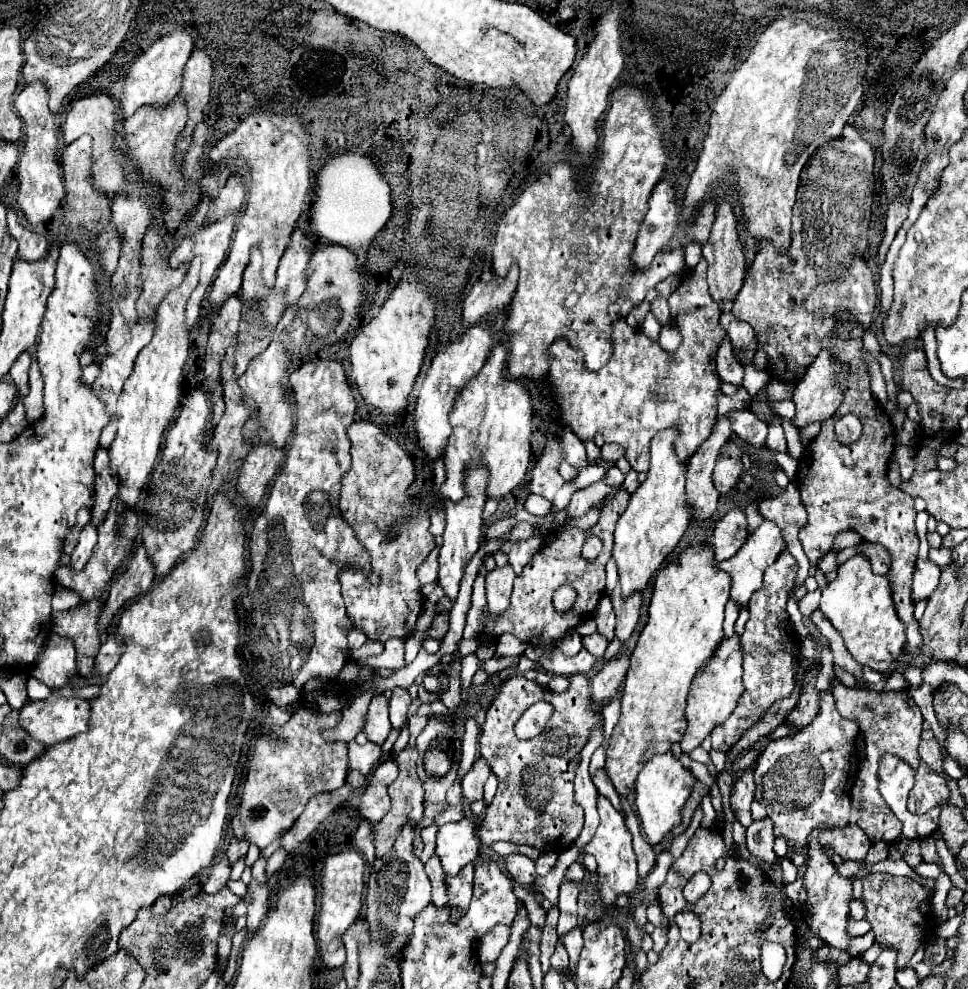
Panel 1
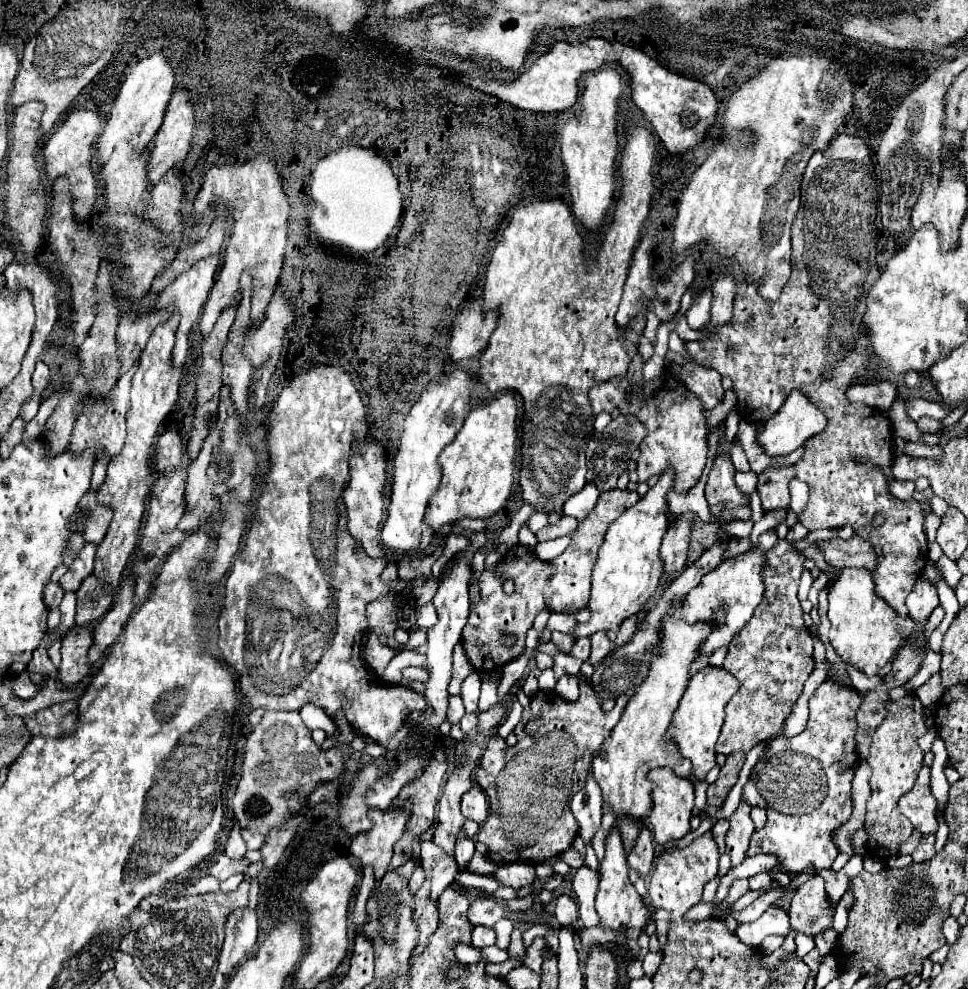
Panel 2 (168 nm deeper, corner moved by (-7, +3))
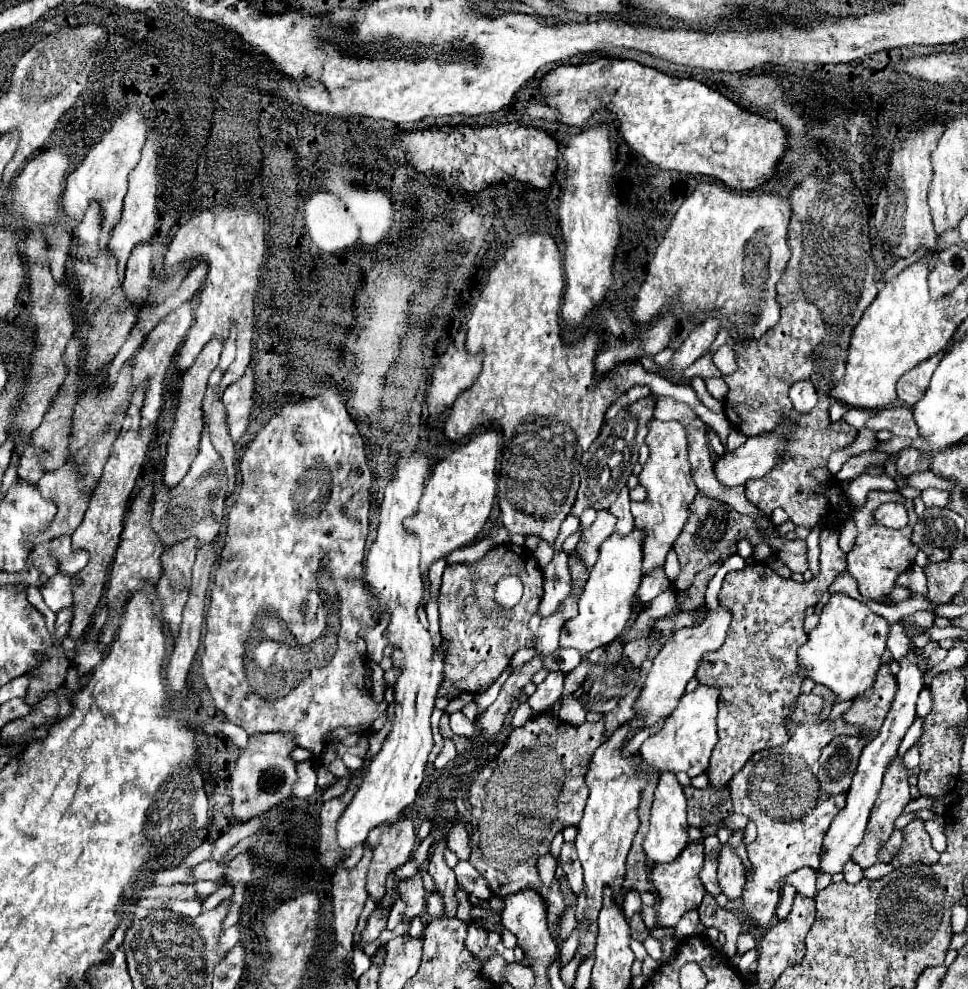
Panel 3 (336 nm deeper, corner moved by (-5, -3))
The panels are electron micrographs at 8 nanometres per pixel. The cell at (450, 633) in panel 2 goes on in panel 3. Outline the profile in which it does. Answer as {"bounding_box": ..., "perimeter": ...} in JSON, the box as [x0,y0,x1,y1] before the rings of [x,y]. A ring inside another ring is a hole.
{"bounding_box":[337,454,443,852],"perimeter":[[[423,454],[419,456],[401,456],[391,482],[385,488],[385,498],[381,504],[377,538],[367,554],[365,564],[365,580],[377,598],[383,610],[388,610],[391,620],[387,628],[387,640],[395,648],[391,654],[393,668],[399,668],[401,674],[393,686],[395,692],[395,718],[391,732],[387,734],[381,752],[365,770],[365,776],[337,822],[337,844],[343,852],[353,850],[357,844],[363,844],[367,834],[377,826],[395,824],[401,814],[415,802],[417,790],[423,782],[427,756],[433,748],[433,736],[427,732],[425,736],[417,734],[415,728],[415,696],[421,686],[429,684],[431,696],[437,696],[437,690],[443,680],[443,650],[437,652],[431,646],[431,636],[423,630],[417,608],[423,600],[423,576],[419,572],[419,542],[415,536],[405,534],[403,520],[413,516],[419,506],[419,498],[425,486],[425,480],[431,474],[431,460]]]}

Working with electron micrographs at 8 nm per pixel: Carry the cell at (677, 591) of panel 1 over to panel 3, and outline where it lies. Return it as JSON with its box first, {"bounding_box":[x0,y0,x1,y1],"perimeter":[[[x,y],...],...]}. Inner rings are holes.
{"bounding_box":[575,718,645,962],"perimeter":[[[633,718],[629,724],[617,728],[607,742],[603,742],[591,760],[591,766],[587,770],[587,786],[589,786],[589,800],[583,810],[583,818],[577,826],[577,838],[575,848],[583,866],[583,878],[585,878],[585,890],[587,890],[587,908],[581,918],[581,938],[577,954],[581,956],[581,962],[587,960],[593,952],[593,936],[587,934],[587,928],[595,924],[597,912],[601,910],[601,892],[605,886],[611,888],[613,896],[621,890],[623,878],[625,878],[625,858],[631,848],[631,840],[639,828],[637,818],[637,806],[641,790],[645,788],[645,776],[639,774],[633,766],[637,764],[635,756],[623,758],[621,748],[627,732],[637,726],[637,720]]]}

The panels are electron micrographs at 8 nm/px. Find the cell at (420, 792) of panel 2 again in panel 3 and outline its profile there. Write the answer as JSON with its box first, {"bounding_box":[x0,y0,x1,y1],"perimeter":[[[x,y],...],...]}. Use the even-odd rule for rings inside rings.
{"bounding_box":[365,816,415,904],"perimeter":[[[405,816],[393,826],[377,828],[367,836],[365,844],[373,848],[371,868],[367,874],[367,892],[377,904],[385,896],[387,876],[409,860],[415,840],[415,824]]]}

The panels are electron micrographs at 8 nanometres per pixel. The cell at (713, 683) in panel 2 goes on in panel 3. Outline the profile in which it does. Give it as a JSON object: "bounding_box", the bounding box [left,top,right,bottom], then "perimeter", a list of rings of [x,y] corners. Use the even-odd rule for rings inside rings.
{"bounding_box":[641,686,719,778],"perimeter":[[[697,686],[695,692],[685,694],[677,706],[677,710],[665,720],[663,728],[649,736],[641,748],[641,758],[655,766],[661,772],[687,772],[691,778],[699,776],[707,770],[711,750],[717,744],[717,702],[719,702],[719,690],[709,686]]]}

